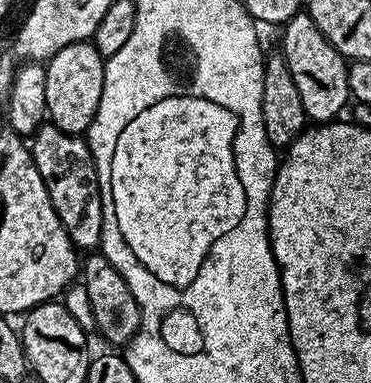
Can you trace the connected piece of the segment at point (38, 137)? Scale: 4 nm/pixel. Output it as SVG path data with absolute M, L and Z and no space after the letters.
M47 121L34 132L28 146L36 173L40 173L44 189L48 189L48 201L52 201L56 217L60 217L60 225L64 225L79 252L93 252L102 241L102 194L89 142L81 135L64 133L64 129Z

